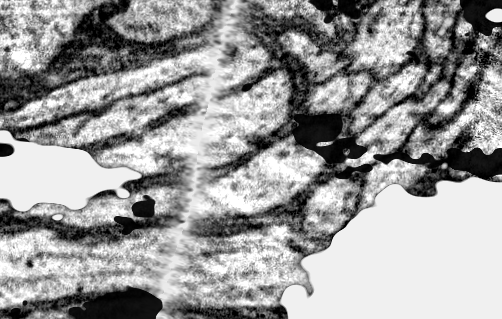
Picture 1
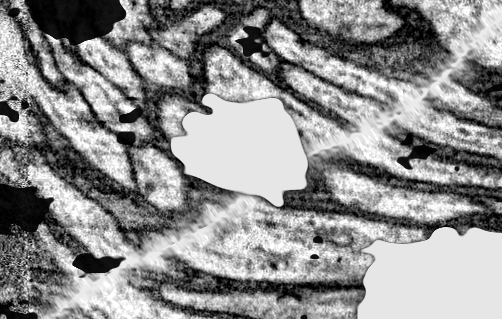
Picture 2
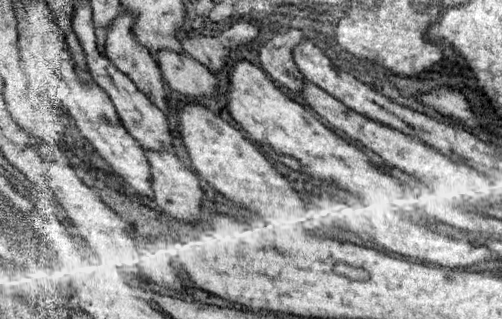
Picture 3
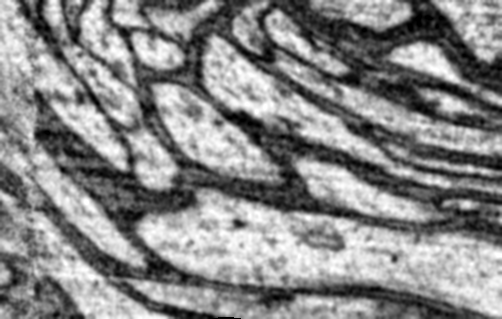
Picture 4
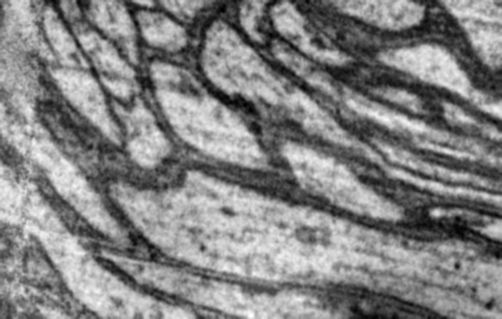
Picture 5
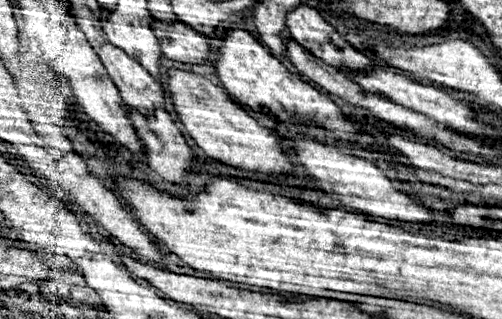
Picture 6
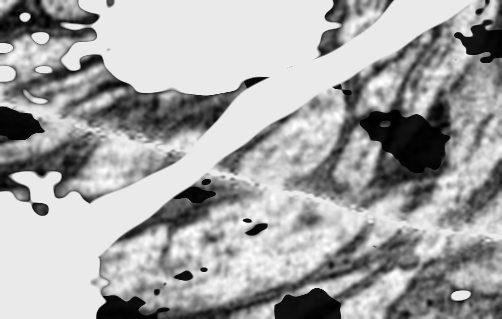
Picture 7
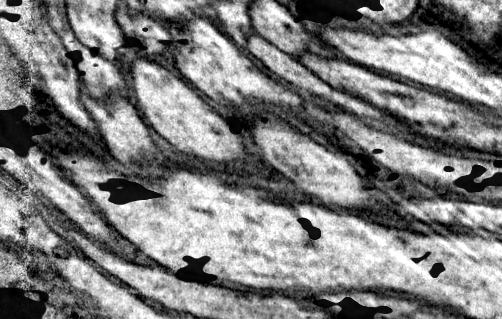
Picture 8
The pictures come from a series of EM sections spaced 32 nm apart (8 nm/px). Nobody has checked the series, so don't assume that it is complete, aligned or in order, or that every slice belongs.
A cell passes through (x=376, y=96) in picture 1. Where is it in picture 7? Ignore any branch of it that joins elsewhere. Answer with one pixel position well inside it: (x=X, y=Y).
(x=364, y=12)

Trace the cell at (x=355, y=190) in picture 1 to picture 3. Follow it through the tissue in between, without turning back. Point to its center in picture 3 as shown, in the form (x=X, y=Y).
(x=177, y=192)

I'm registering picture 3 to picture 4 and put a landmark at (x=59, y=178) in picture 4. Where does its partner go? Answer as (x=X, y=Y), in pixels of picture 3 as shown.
(x=74, y=187)

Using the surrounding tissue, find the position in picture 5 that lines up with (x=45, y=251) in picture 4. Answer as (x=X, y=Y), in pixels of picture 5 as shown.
(x=35, y=224)

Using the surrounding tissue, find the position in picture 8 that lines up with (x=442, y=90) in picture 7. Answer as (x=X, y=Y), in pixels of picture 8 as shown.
(x=38, y=78)

